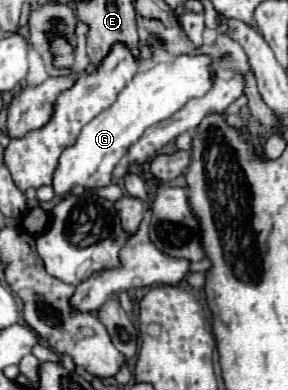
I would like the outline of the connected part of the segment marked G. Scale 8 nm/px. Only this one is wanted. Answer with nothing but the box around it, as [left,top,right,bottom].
[52,54,216,196]

